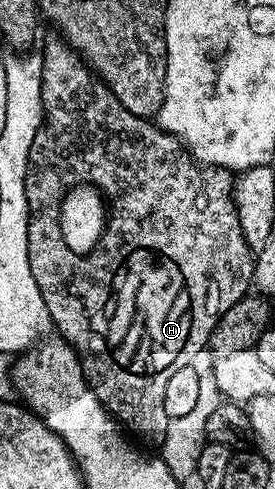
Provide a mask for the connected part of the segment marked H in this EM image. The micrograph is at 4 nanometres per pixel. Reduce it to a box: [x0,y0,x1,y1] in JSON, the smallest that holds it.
[25,36,255,448]

